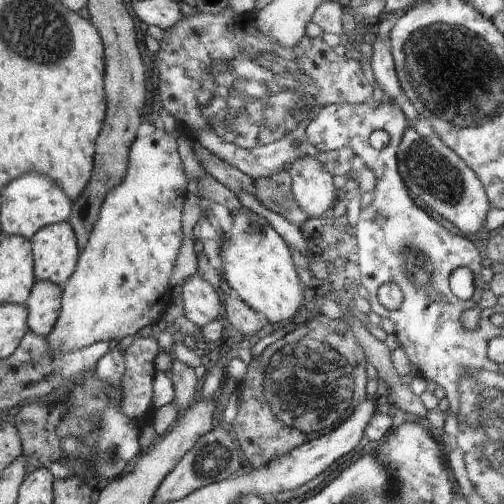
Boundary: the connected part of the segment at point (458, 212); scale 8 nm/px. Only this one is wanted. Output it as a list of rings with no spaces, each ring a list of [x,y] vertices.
[[[410,126],[398,146],[397,164],[400,178],[414,202],[420,200],[426,211],[434,210],[440,220],[448,220],[448,226],[454,224],[454,228],[466,237],[479,236],[484,232],[486,214],[490,210],[484,186],[472,168],[444,146],[435,133],[422,137]]]

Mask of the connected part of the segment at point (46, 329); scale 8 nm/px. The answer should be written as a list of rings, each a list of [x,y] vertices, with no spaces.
[[[35,280],[26,307],[29,331],[48,337],[61,312],[63,288],[51,281]]]

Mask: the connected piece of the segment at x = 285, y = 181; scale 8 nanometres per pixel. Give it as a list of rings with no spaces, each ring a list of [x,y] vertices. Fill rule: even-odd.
[[[288,171],[257,179],[254,196],[268,210],[280,214],[286,220],[299,226],[309,218],[294,201],[291,192],[291,177]]]

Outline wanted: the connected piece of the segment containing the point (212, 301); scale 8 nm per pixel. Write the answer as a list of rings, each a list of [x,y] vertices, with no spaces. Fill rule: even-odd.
[[[198,274],[184,282],[180,296],[185,317],[199,329],[217,319],[223,319],[223,296]]]

